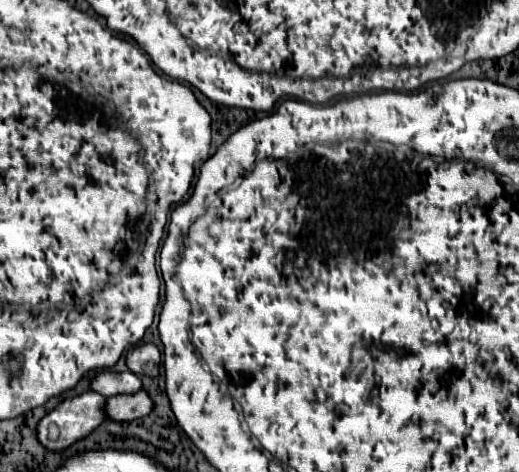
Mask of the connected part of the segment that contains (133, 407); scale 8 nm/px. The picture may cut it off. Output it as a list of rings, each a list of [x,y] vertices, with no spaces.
[[[139,390],[135,394],[121,394],[121,396],[107,398],[105,412],[113,420],[135,420],[135,418],[151,414],[153,406],[155,404],[153,404],[149,392]]]

